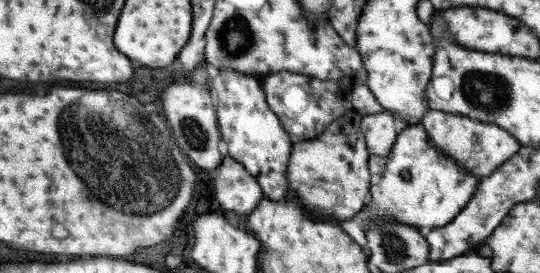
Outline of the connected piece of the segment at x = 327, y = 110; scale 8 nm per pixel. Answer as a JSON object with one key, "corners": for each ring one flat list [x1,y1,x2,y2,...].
{"corners":[[279,71,261,77,260,81,269,110,279,119,292,144,298,140,314,139,330,122,351,110,350,88,340,88,334,79,319,80,299,73]]}

